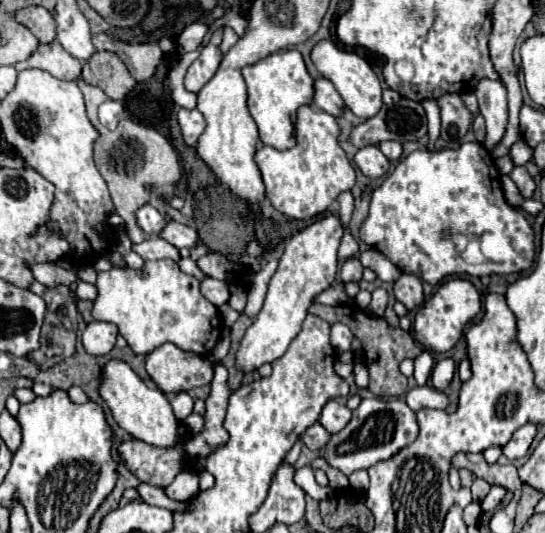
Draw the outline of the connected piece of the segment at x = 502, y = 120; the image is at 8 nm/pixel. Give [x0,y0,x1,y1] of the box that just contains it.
[474,80,508,152]

